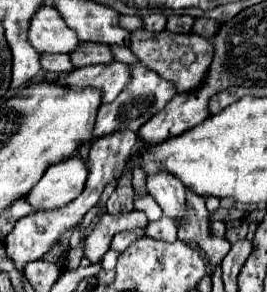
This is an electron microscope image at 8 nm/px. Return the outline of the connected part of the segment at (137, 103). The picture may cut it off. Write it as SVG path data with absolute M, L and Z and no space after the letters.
M111 47L111 51L115 51L115 59L119 63L127 63L131 67L131 81L127 83L127 87L119 93L119 97L113 103L101 105L97 111L97 121L93 127L93 139L117 133L117 131L139 131L139 127L143 123L147 123L155 113L159 113L167 101L175 95L175 87L171 87L165 79L159 79L159 75L155 75L151 69L143 67L139 63L139 59L127 49L127 47Z

